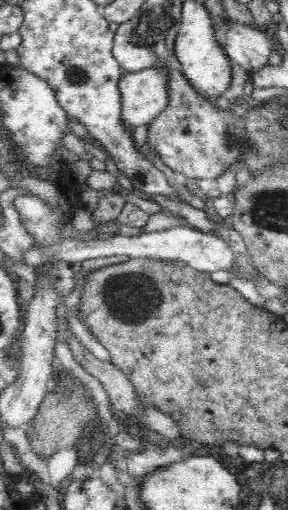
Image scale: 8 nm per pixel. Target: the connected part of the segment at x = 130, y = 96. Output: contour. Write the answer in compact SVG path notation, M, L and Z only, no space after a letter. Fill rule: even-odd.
M154 66L134 73L125 72L119 81L123 124L146 125L168 105L165 67Z

